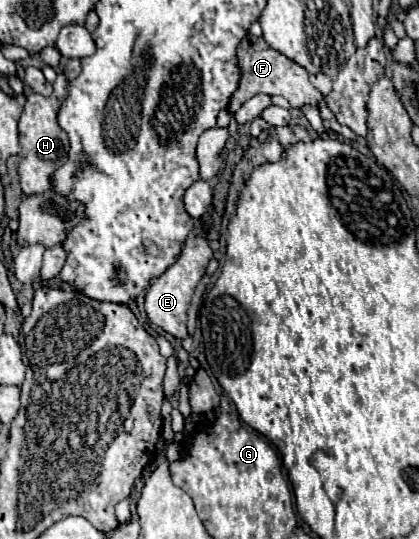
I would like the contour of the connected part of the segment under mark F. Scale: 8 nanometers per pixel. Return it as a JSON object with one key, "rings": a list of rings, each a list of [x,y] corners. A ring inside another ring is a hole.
{"rings":[[[246,36],[242,44],[238,46],[238,58],[240,58],[240,68],[242,68],[242,78],[240,86],[234,92],[228,110],[234,114],[246,100],[250,100],[254,94],[268,94],[268,96],[284,96],[292,108],[302,108],[304,104],[310,104],[312,108],[318,108],[318,104],[324,100],[324,96],[310,84],[308,72],[296,64],[294,60],[288,60],[284,54],[278,50],[270,48],[264,38],[254,38]]]}

